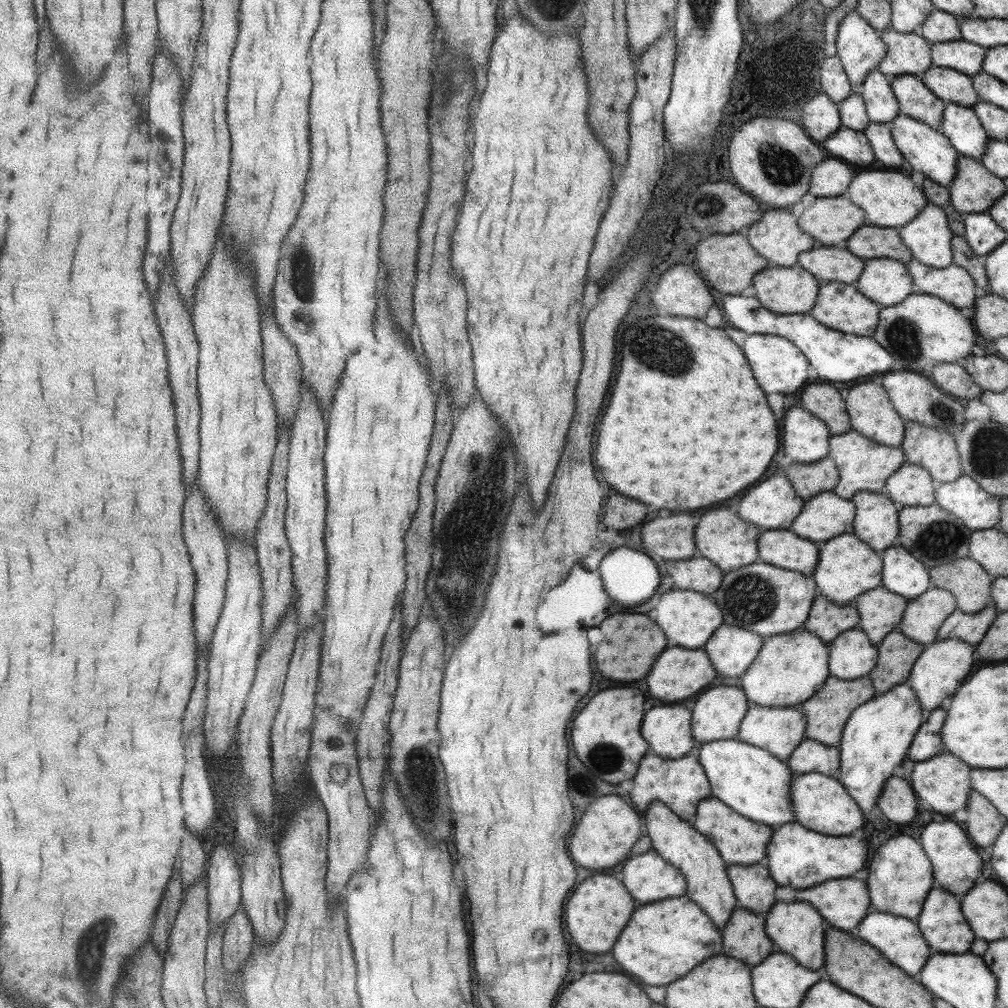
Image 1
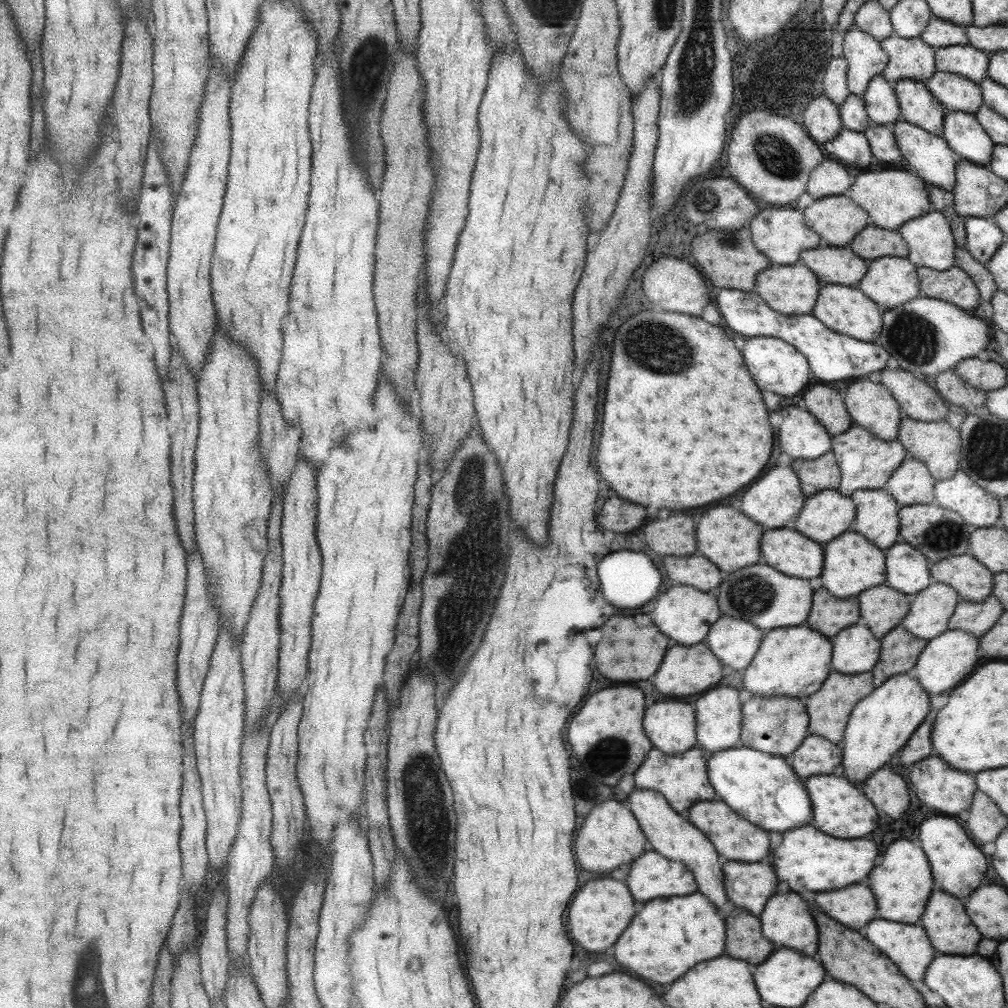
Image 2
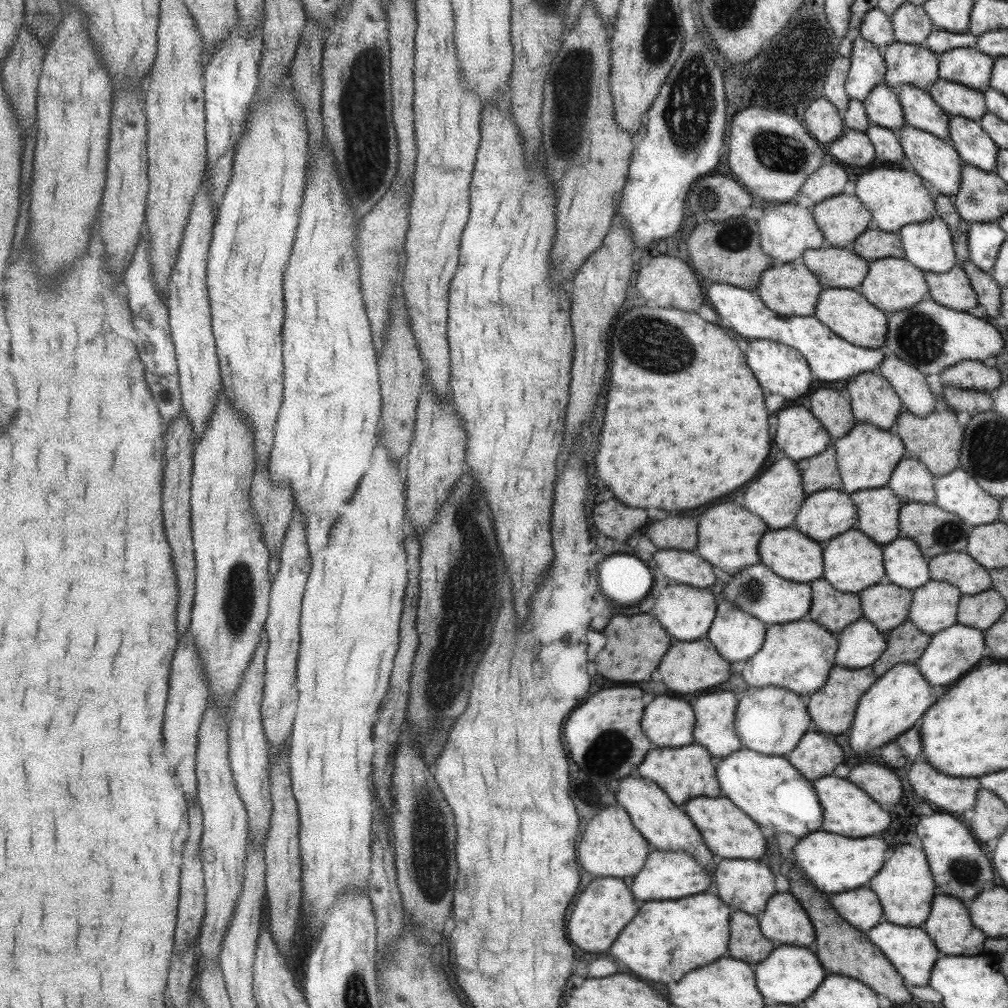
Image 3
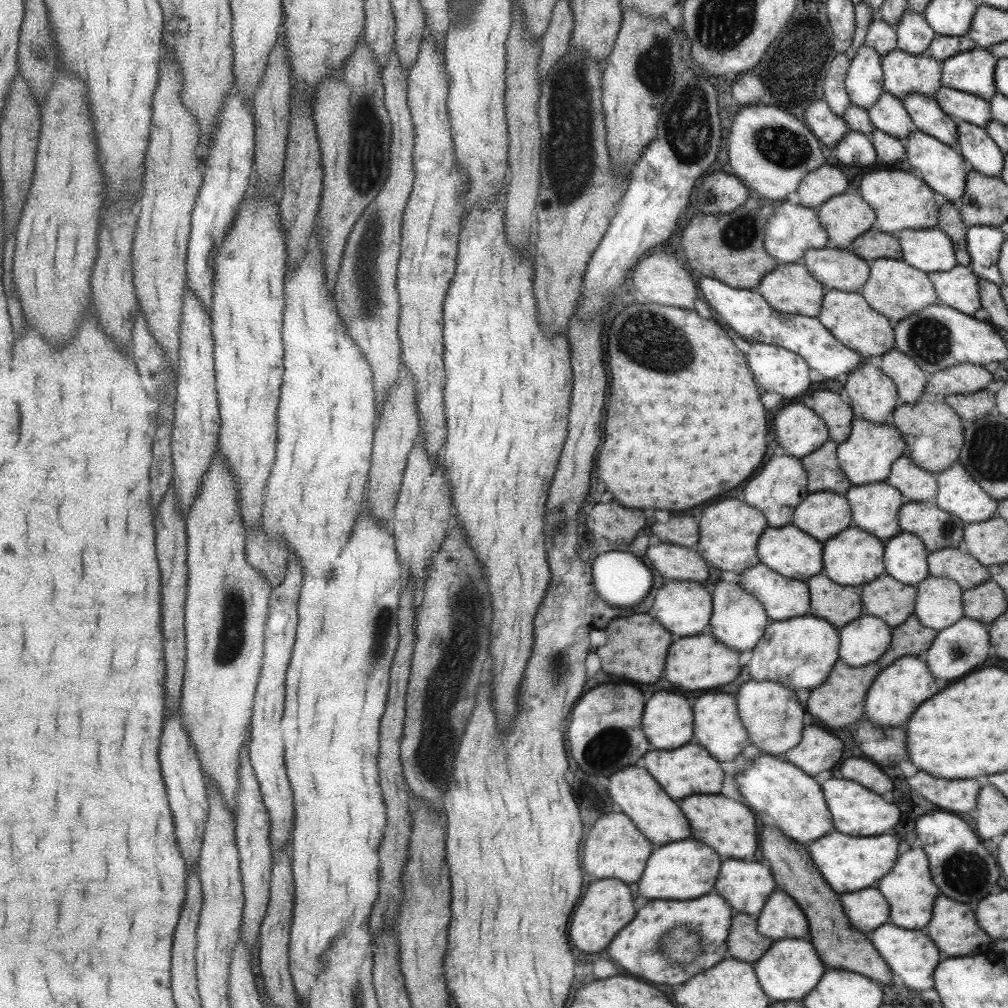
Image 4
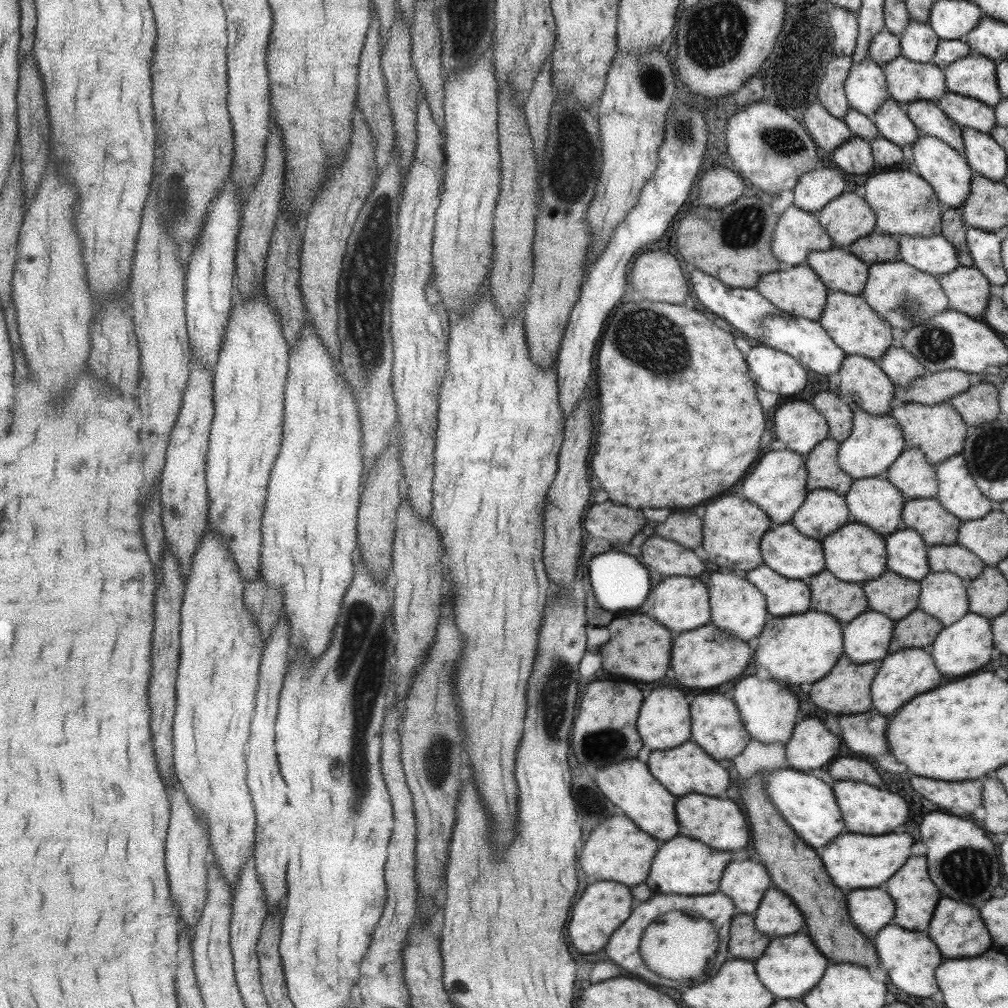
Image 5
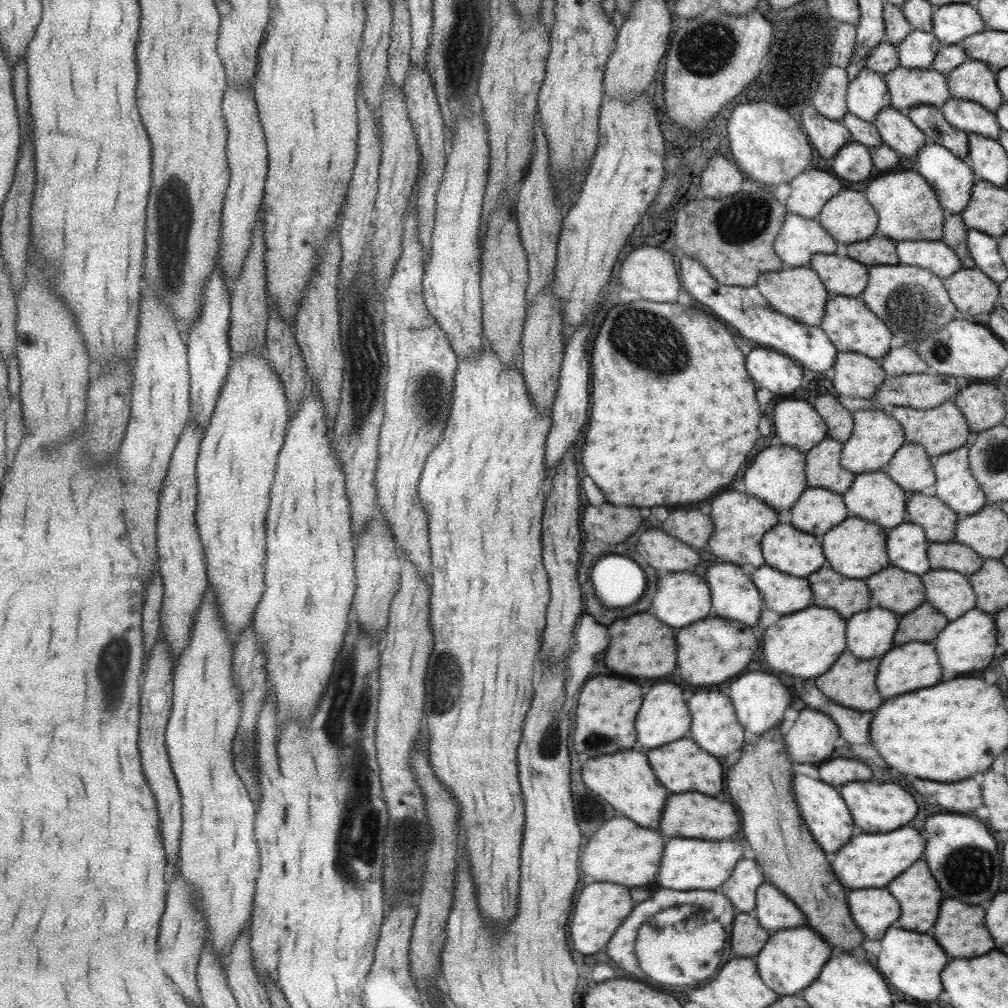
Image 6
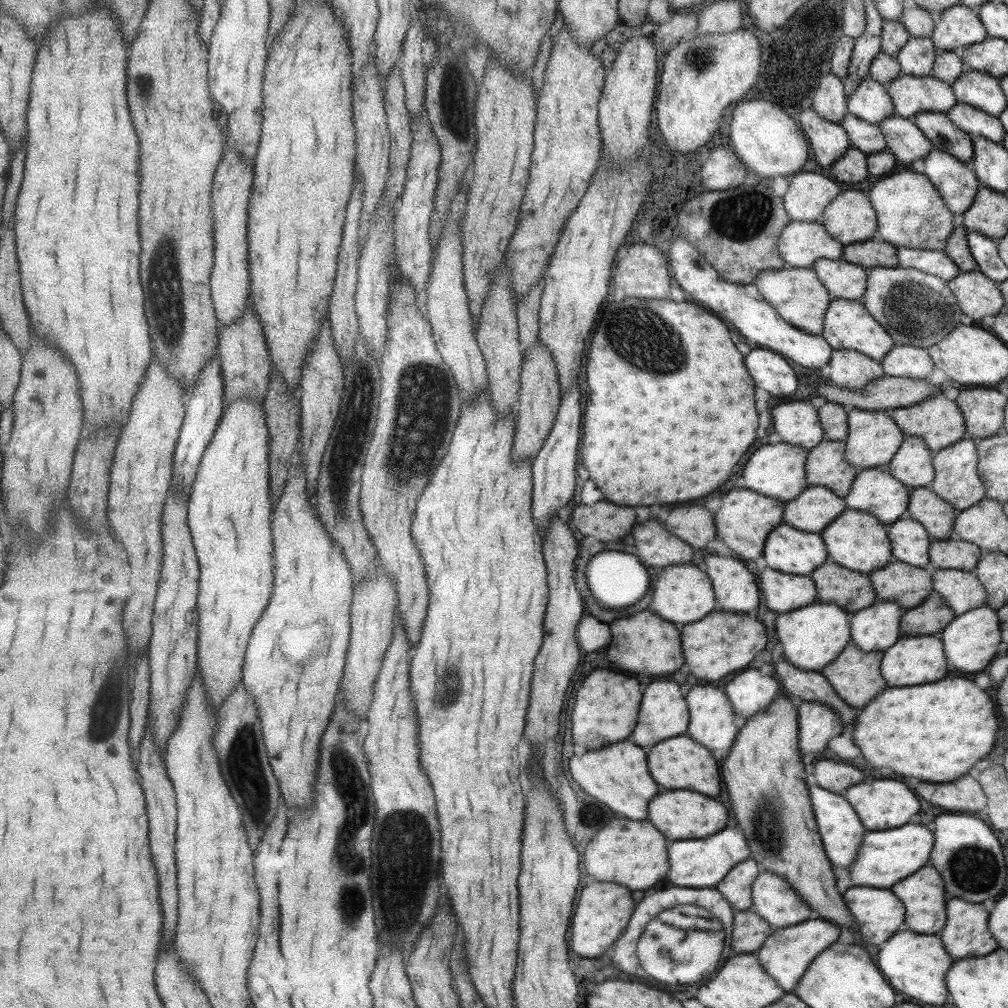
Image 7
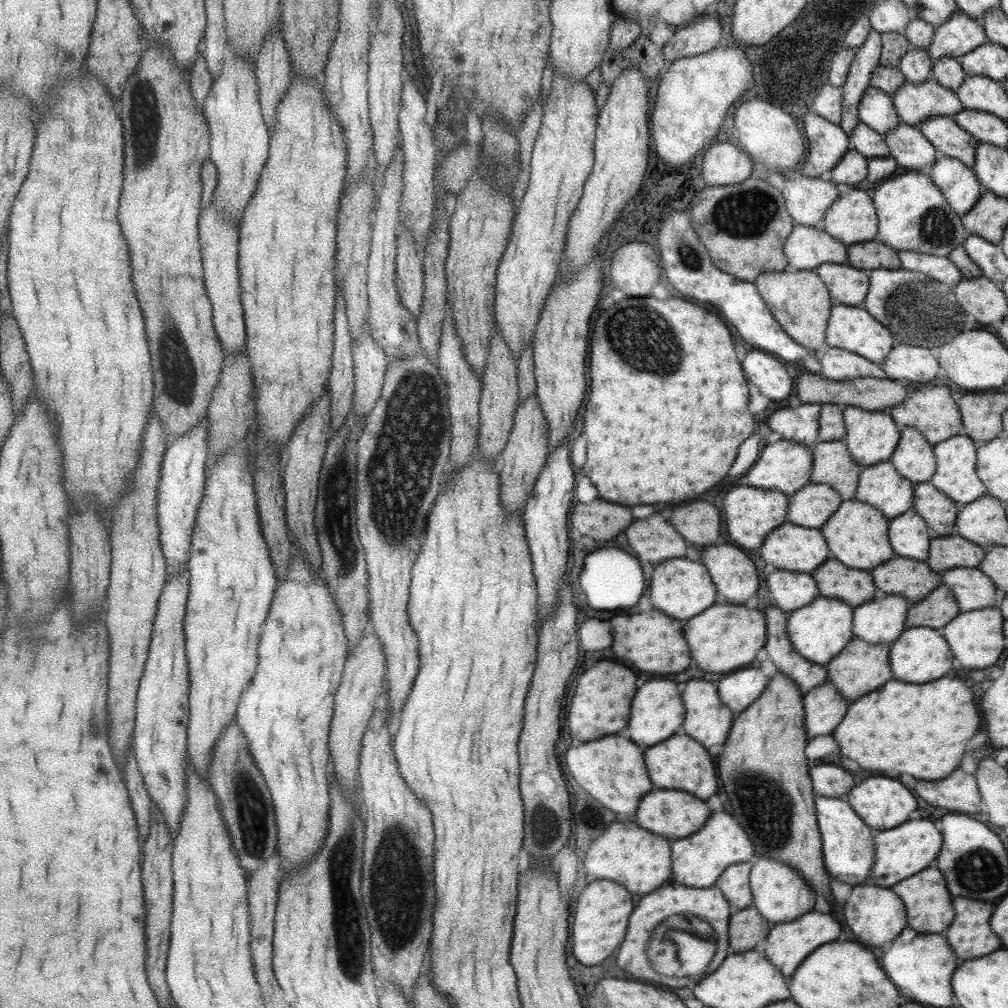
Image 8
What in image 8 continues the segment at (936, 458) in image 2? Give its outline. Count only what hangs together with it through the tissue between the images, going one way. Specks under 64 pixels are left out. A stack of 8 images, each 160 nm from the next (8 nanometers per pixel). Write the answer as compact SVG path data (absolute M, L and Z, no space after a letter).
M922 384L918 390L906 396L903 402L894 404L888 411L897 426L916 428L932 445L943 442L943 439L960 434L962 431L958 406L951 398L949 388L945 388L945 386Z

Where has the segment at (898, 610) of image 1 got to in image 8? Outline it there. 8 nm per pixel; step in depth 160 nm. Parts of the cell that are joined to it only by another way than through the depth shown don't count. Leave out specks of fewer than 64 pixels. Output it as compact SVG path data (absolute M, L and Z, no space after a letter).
M896 555L879 566L874 566L870 571L877 591L883 594L901 595L909 604L923 600L936 586L942 584L940 573L931 570L925 561Z

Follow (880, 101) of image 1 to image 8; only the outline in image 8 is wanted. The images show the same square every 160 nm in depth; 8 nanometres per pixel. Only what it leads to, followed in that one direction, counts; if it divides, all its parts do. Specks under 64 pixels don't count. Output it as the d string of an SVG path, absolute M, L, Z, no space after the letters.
M902 122L884 134L884 143L888 146L890 156L905 171L932 166L938 155L936 148L921 134L917 126Z

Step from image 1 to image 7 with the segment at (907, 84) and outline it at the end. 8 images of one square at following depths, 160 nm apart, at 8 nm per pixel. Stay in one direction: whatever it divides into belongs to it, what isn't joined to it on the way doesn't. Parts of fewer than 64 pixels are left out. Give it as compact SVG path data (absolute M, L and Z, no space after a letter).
M919 112L911 119L925 135L925 138L931 142L933 148L951 154L961 162L970 164L973 150L971 136L959 130L947 118L946 113Z

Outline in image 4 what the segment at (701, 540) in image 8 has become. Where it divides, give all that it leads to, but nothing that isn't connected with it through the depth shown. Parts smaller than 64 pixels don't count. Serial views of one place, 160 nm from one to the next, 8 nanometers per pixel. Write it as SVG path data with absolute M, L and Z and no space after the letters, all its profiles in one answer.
M671 516L669 522L665 522L665 524L653 524L651 532L661 542L679 544L689 550L695 550L695 544L699 540L697 522L691 516Z

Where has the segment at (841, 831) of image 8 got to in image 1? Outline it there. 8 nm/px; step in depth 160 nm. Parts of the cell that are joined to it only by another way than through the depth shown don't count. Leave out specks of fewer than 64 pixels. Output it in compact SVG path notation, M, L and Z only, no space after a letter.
M738 739L701 743L699 764L711 784L711 794L741 814L747 820L761 822L765 826L779 826L793 822L793 806L789 798L791 772L788 764L758 746L743 744Z

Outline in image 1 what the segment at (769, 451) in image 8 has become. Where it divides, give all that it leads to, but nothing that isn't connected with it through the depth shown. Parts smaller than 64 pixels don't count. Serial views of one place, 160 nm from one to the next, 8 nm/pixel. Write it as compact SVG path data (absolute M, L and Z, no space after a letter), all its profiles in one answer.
M783 474L757 482L739 500L739 518L761 528L787 528L801 510L804 501L798 497Z

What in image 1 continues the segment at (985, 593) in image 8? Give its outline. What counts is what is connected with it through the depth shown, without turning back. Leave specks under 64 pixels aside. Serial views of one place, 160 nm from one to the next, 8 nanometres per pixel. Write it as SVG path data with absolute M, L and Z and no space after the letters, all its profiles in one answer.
M930 586L923 594L907 602L896 629L926 646L936 640L943 619L955 609L955 597L948 590Z

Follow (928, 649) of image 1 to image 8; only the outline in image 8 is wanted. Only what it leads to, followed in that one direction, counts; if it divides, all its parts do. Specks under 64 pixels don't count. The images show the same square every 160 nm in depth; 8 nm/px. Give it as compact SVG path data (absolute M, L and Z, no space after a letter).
M996 607L981 608L981 610L970 610L954 616L942 627L943 638L949 644L955 662L961 662L967 668L987 668L993 666L1001 652L1003 652L1003 617L1001 611Z

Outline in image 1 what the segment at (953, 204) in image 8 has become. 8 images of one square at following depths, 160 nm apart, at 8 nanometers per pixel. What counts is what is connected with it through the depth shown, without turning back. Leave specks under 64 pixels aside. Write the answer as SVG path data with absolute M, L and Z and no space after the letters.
M900 112L889 122L890 133L901 156L910 164L911 170L921 172L939 186L948 187L955 176L958 152L938 129L929 128L923 122L913 120Z

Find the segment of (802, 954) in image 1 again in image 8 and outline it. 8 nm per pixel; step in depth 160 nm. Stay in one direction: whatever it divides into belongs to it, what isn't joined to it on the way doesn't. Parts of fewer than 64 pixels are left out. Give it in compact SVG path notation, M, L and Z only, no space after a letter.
M757 857L751 865L748 879L753 897L751 906L771 924L791 922L814 910L815 902L819 902L816 892L807 881L804 881L799 871L779 859Z

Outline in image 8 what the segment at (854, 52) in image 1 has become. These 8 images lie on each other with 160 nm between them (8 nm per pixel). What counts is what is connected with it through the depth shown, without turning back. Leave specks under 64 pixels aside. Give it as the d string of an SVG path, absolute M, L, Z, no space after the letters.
M868 86L858 104L859 120L879 134L885 134L900 123L891 95Z

